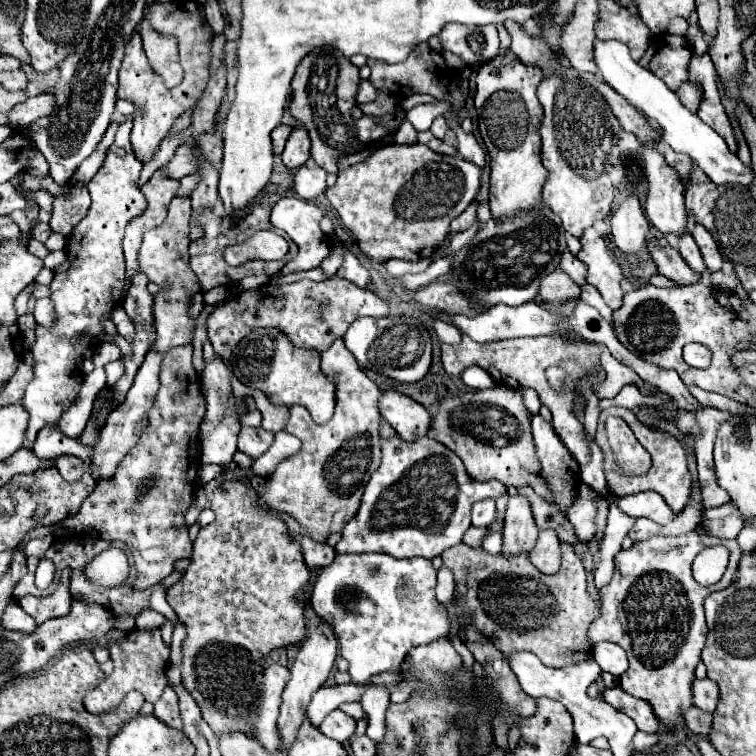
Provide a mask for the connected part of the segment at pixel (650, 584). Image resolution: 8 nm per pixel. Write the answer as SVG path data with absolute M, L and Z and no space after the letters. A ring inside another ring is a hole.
M696 532L670 538L654 536L616 554L614 578L598 590L600 618L590 624L588 636L594 644L608 640L626 650L630 668L620 676L620 686L634 698L646 700L668 732L678 728L678 718L692 706L694 668L700 662L700 652L708 634L704 598L730 586L738 558L740 546L736 540L708 538ZM716 544L728 548L728 568L724 580L712 588L704 588L692 576L692 562L706 546Z

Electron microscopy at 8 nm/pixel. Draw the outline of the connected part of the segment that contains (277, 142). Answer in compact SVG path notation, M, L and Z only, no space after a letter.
M280 124L280 126L276 126L276 128L272 130L274 154L282 154L282 150L284 150L284 146L286 146L286 140L288 140L290 132L292 132L292 128L290 128L290 126L284 126L284 124Z

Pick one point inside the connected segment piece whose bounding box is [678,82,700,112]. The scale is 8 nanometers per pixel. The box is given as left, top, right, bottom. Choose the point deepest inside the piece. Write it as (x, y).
(687, 94)

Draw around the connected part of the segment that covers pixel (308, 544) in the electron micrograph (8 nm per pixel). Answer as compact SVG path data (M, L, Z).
M296 534L296 538L300 540L300 544L304 548L304 564L308 568L314 568L314 566L324 568L334 560L334 548L332 546L320 544L320 542L310 540L308 536L300 536L300 534Z

